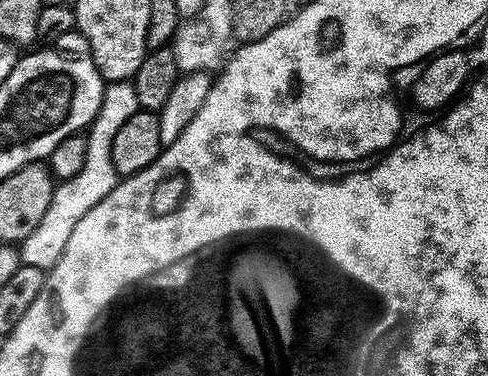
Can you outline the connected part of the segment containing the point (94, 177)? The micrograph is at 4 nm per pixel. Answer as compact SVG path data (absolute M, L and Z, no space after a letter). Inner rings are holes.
M115 81L106 84L99 111L85 137L87 159L83 159L83 168L79 170L79 175L60 182L54 188L51 207L47 207L39 227L35 227L35 231L31 231L31 235L27 235L27 239L20 242L20 258L24 264L46 271L52 269L59 255L63 255L63 247L67 247L67 239L71 239L71 231L75 231L75 223L79 223L79 219L83 219L83 215L87 215L87 211L91 211L95 203L102 201L116 187L119 176L111 159L112 140L115 139L123 123L127 123L127 119L135 115L138 109L136 91L132 83Z

